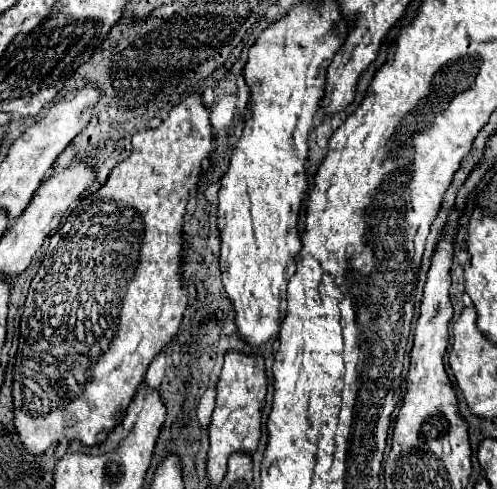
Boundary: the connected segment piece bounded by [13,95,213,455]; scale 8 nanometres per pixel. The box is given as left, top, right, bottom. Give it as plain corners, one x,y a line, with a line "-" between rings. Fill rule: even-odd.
191,95
183,103
171,109
169,117
157,127
157,129
147,129
139,131
133,135
133,155
127,161
121,161
105,181
105,185
83,197
79,201
79,215
75,217
75,211
67,215
65,223
59,227
59,231
49,239
49,247
45,253
45,259
31,281
27,301
23,307
23,317
21,317
21,339
17,347
17,357
15,357
15,369
13,369
13,427
15,435
19,437
21,445
31,453
31,455
43,455
49,453
57,443
61,441
79,441
81,445
95,447
103,443
125,417
129,403
133,401
139,383
145,377
145,371
149,363
155,359
155,355
177,335
181,317
187,305
187,291
181,287
181,247
183,247
183,237
181,237
181,227
183,227
183,215
185,215
185,203
187,197
197,189
199,185
199,171
201,171
201,159
209,157
213,151
213,135
211,135
211,123
209,123
209,109
203,105
201,95
-
129,259
135,259
135,267
131,267
131,283
129,283

